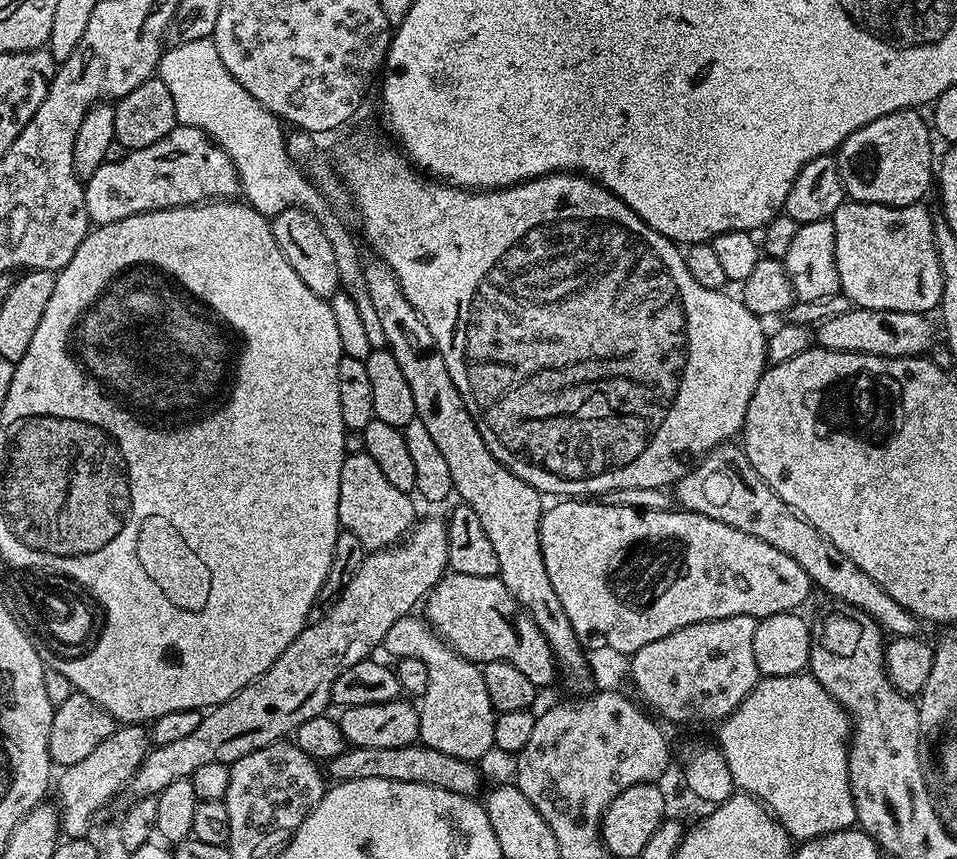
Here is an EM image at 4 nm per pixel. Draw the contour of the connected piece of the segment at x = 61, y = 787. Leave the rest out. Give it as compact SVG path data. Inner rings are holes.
M132 726L117 731L106 742L101 742L82 762L74 762L63 769L64 772L54 784L54 792L60 795L58 811L63 835L68 838L84 838L89 835L88 827L96 816L96 811L103 804L108 804L123 788L129 787L130 781L140 766L142 752L139 752L140 740L136 737L137 729Z

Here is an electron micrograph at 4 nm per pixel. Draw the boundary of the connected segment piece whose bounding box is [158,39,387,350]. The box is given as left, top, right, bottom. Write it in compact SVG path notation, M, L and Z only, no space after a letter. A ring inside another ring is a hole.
M211 39L171 45L161 55L158 79L166 82L166 90L170 90L170 98L174 98L177 125L185 124L202 130L234 162L235 169L238 170L241 193L245 203L269 218L277 216L282 210L293 207L305 208L308 213L314 215L314 218L318 220L318 224L322 227L322 234L326 235L330 246L333 247L334 260L337 263L339 289L354 302L358 318L361 319L362 326L365 328L366 342L369 349L375 350L387 347L382 322L379 321L378 312L374 308L374 302L371 301L370 292L366 287L363 259L358 254L349 228L334 212L333 208L335 207L331 204L331 201L320 192L319 188L307 177L305 171L296 161L289 158L287 137L281 121L259 104L252 94L247 93L242 84L238 83L230 74L230 70L226 70L226 66L222 66L222 58L218 58L218 50Z

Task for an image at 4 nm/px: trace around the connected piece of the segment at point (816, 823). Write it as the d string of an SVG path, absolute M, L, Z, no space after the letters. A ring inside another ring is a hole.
M807 671L794 673L792 676L768 677L757 679L756 685L746 694L746 698L727 716L719 725L720 741L718 747L724 753L730 775L735 787L741 793L753 796L759 800L777 820L783 824L793 841L803 842L813 840L819 836L825 836L838 830L846 830L856 824L856 807L850 790L850 778L848 777L848 742L850 739L850 717L843 706L839 704Z

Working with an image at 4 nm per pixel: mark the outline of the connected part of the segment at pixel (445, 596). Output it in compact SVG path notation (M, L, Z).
M449 571L428 593L427 604L426 619L432 631L462 658L481 666L506 660L510 666L518 666L540 690L558 676L556 655L542 630L521 608L514 594L506 590L499 576L473 578L470 574Z

